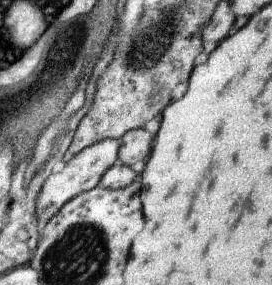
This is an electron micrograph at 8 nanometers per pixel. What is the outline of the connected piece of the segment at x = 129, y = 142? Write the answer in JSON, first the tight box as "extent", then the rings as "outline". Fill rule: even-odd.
{"extent":[118,128,154,175],"outline":[[[143,128],[129,130],[118,140],[118,161],[131,166],[139,175],[144,169],[145,161],[154,144],[154,136]]]}

